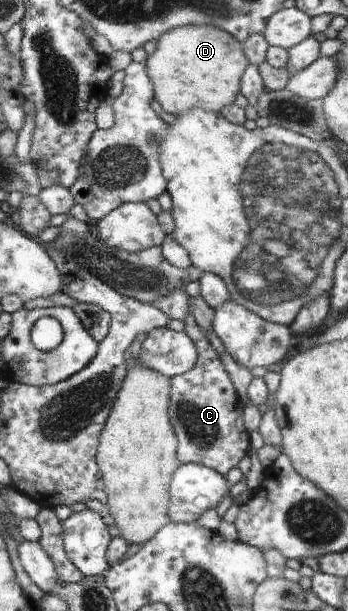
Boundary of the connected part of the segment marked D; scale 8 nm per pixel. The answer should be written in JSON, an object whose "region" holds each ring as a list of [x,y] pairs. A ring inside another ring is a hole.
{"region":[[[182,26],[181,28],[171,29],[169,32],[161,35],[157,40],[158,45],[156,47],[156,51],[147,57],[145,66],[147,67],[147,74],[150,76],[151,82],[153,83],[155,100],[162,106],[162,109],[164,109],[166,113],[173,113],[178,117],[185,114],[190,108],[202,108],[204,111],[220,113],[224,106],[232,104],[238,93],[241,93],[241,77],[244,70],[248,67],[249,61],[244,53],[242,43],[227,31],[218,29],[216,26]]]}

